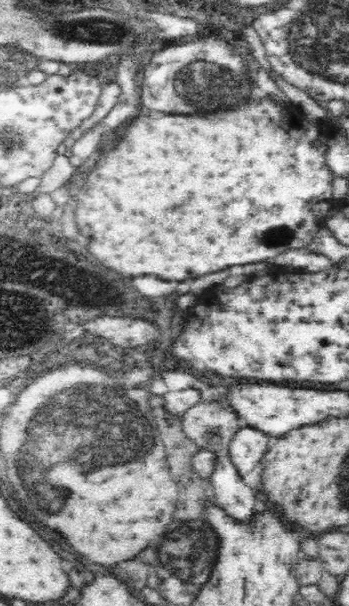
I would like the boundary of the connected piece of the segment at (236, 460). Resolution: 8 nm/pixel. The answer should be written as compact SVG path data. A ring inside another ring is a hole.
M249 426L239 429L233 434L226 451L239 474L244 477L252 472L268 451L268 435Z

